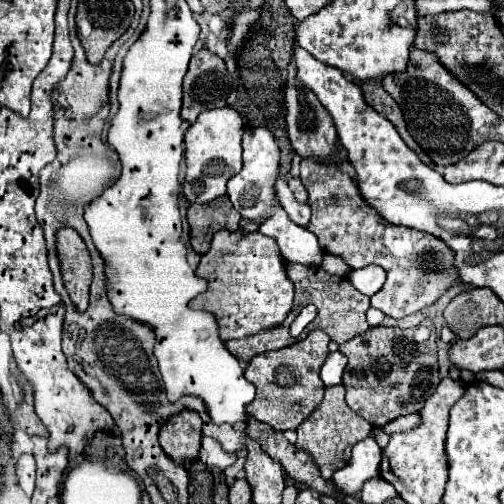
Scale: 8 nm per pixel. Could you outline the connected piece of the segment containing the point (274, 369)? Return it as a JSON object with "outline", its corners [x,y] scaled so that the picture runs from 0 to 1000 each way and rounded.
{"outline":[[[621,655],[609,671],[589,675],[569,690],[502,706],[486,734],[486,750],[510,766],[510,786],[490,806],[490,821],[510,829],[514,837],[538,841],[554,857],[585,853],[601,833],[609,833],[641,794],[645,766],[633,750],[633,734],[653,706],[653,679],[657,671],[649,663]]]}

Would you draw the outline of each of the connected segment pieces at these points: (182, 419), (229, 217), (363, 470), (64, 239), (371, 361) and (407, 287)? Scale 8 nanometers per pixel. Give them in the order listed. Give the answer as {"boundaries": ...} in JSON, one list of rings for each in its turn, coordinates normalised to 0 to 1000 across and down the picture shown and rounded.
{"boundaries":[[[[359,813],[319,841],[315,881],[355,921],[367,913],[387,913],[399,885],[399,845],[403,833],[387,813]]],[[[450,385],[427,393],[427,401],[415,405],[379,405],[371,417],[371,437],[379,444],[379,488],[395,504],[407,504],[415,496],[427,460],[442,452],[478,452],[478,425],[462,413]]],[[[732,865],[700,887],[692,921],[661,940],[657,960],[681,984],[704,988],[712,984],[724,952],[752,944],[752,921],[756,921],[756,889],[748,885],[744,869]]],[[[125,448],[113,460],[113,496],[121,512],[129,571],[153,615],[165,619],[177,603],[177,567],[185,556],[185,532],[173,488],[145,452]]],[[[748,647],[673,687],[673,698],[688,706],[688,730],[681,738],[688,806],[740,845],[768,841],[800,821],[831,817],[875,758],[863,651],[851,651],[855,663],[839,679],[823,675],[823,655],[827,651],[796,655]]],[[[605,313],[597,317],[597,357],[613,381],[617,409],[617,440],[609,456],[633,472],[641,500],[677,508],[696,532],[720,532],[728,524],[752,524],[764,532],[768,560],[736,587],[740,611],[768,627],[800,631],[863,603],[911,556],[903,500],[883,476],[752,433],[752,425],[720,401],[708,361],[685,341],[621,321],[621,313]]]]}

